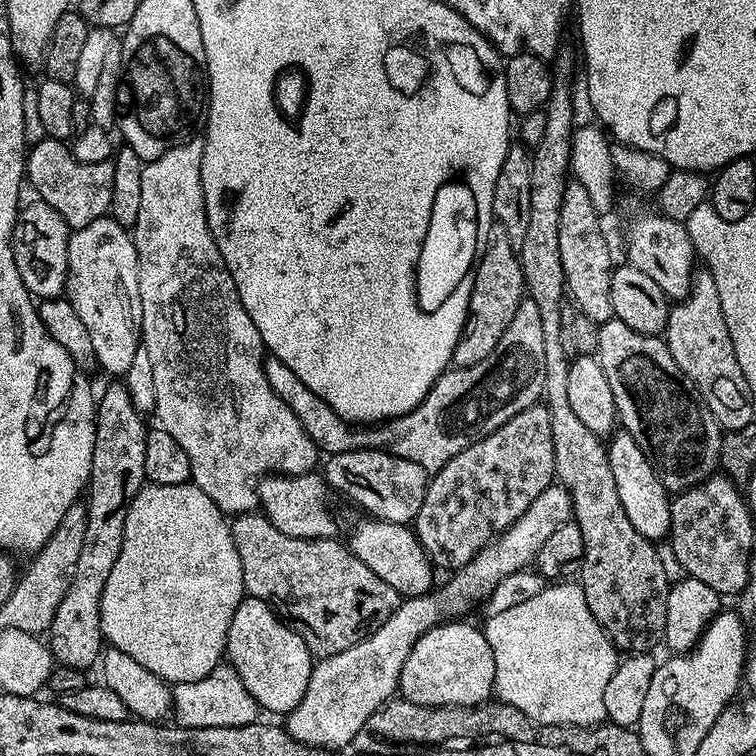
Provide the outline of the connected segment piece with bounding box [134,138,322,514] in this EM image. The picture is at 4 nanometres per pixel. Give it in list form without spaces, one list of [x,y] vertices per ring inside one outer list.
[[[197,138],[186,142],[182,146],[174,146],[170,150],[166,150],[166,154],[162,154],[157,160],[149,160],[142,170],[142,206],[138,209],[138,222],[134,229],[134,239],[136,242],[136,253],[138,254],[138,290],[142,298],[142,347],[150,354],[150,366],[154,366],[154,394],[156,395],[155,419],[158,418],[159,427],[166,430],[166,434],[170,434],[170,438],[174,438],[174,442],[178,442],[178,446],[182,446],[182,450],[186,450],[186,458],[190,458],[190,470],[192,471],[191,483],[198,486],[198,490],[202,490],[202,494],[206,494],[206,498],[210,498],[210,502],[217,504],[226,514],[243,514],[245,512],[256,512],[260,503],[260,482],[269,474],[283,474],[286,476],[300,476],[304,472],[313,471],[317,467],[318,461],[321,459],[321,449],[316,447],[315,442],[310,438],[310,434],[306,434],[306,430],[302,426],[302,422],[298,422],[298,418],[294,418],[294,414],[290,410],[290,406],[286,406],[286,402],[282,402],[282,398],[278,398],[278,394],[274,394],[274,390],[270,386],[270,382],[264,373],[264,362],[266,359],[266,349],[262,338],[258,334],[258,326],[254,326],[254,322],[250,322],[250,314],[246,314],[246,310],[242,306],[242,298],[238,298],[238,290],[234,286],[234,278],[230,278],[230,270],[226,270],[226,262],[222,258],[222,254],[218,250],[218,246],[212,237],[212,231],[208,225],[208,211],[206,211],[206,202],[204,201],[204,191],[202,190],[202,158],[204,157],[203,139]]]

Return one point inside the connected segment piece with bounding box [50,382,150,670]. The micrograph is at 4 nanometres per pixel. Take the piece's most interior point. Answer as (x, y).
(118, 472)

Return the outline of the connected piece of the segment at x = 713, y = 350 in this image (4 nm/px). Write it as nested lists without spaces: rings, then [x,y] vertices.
[[[700,270],[695,273],[692,293],[686,299],[671,305],[668,313],[666,343],[674,362],[694,382],[698,394],[712,411],[712,417],[721,429],[733,432],[753,423],[752,396],[754,390],[738,366],[734,354],[734,342],[730,342],[730,330],[726,330],[726,318],[722,318],[722,302],[718,302],[718,286],[714,286],[712,273]]]

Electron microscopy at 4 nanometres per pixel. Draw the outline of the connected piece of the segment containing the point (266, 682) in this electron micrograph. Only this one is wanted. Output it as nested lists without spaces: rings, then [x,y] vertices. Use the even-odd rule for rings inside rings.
[[[245,595],[238,610],[234,610],[226,660],[263,711],[265,708],[268,712],[281,714],[294,711],[298,702],[302,702],[302,694],[306,694],[306,686],[310,686],[314,663],[312,652],[299,634],[281,620],[269,604],[249,595]]]

